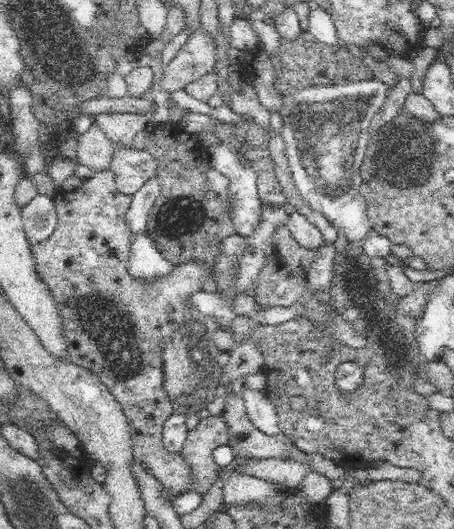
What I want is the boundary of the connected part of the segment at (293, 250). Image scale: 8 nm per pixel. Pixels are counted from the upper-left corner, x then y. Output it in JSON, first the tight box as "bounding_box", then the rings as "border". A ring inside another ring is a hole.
{"bounding_box":[273,223,314,275],"border":[[[286,223],[279,225],[273,235],[278,255],[282,257],[286,269],[293,271],[294,275],[307,275],[313,263],[314,249],[303,248],[294,240]]]}

